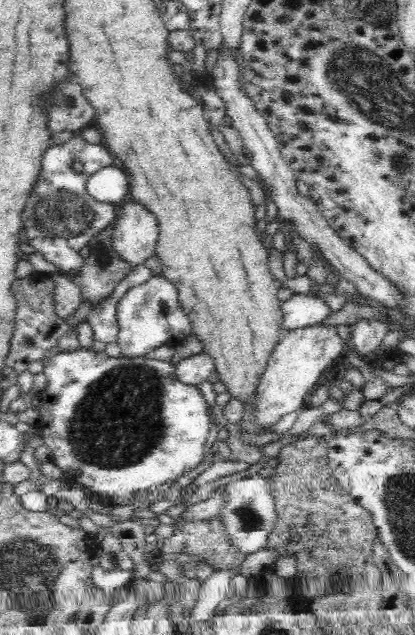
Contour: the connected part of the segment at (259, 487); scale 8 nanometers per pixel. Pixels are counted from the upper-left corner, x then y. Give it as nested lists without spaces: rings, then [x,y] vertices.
[[[268,477],[244,478],[243,481],[231,482],[225,486],[225,503],[221,505],[218,515],[222,516],[222,523],[226,533],[230,535],[230,541],[240,547],[241,551],[249,555],[263,549],[276,521]]]

